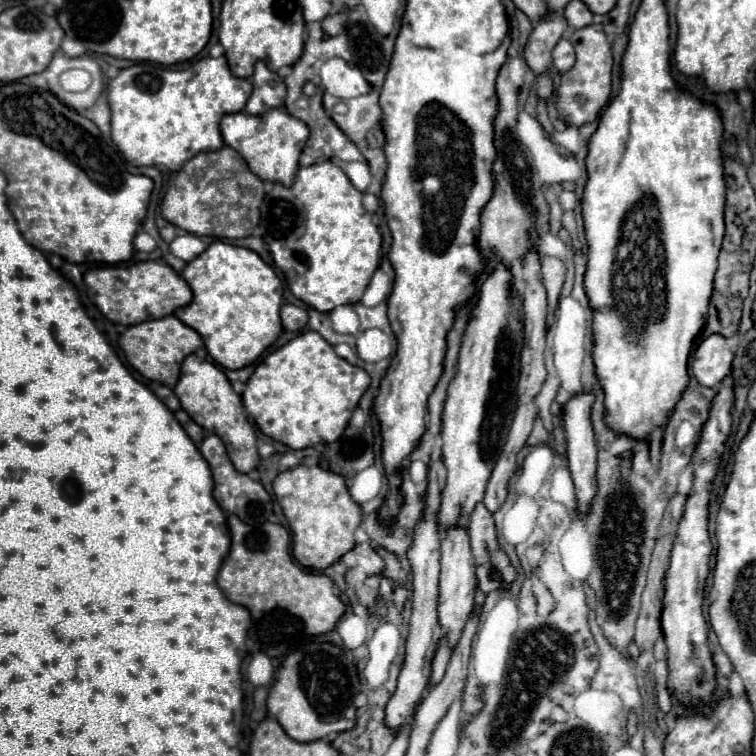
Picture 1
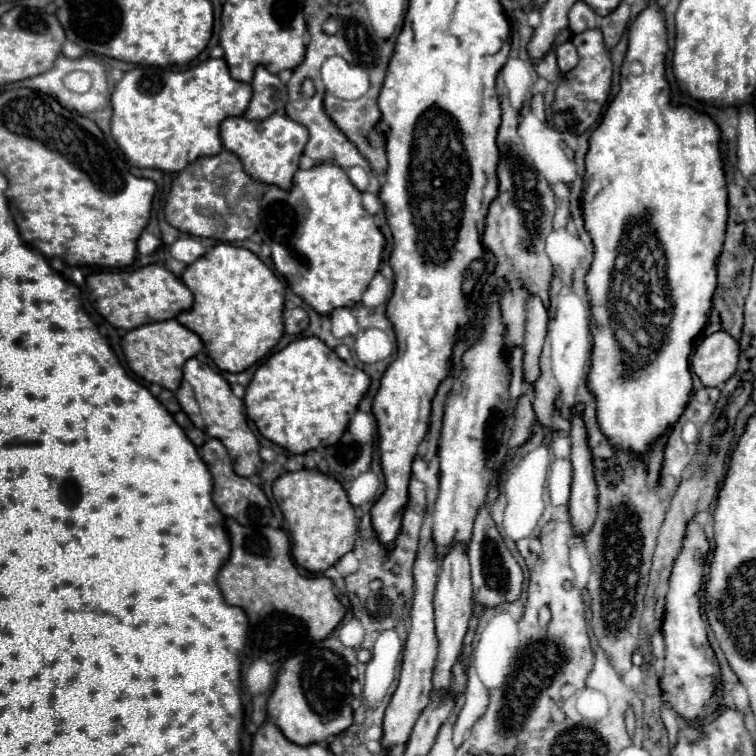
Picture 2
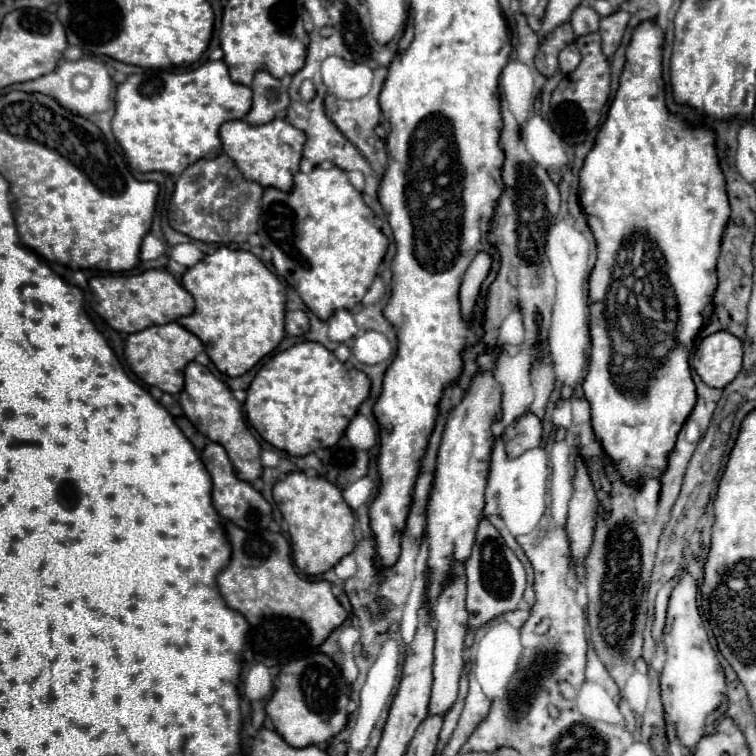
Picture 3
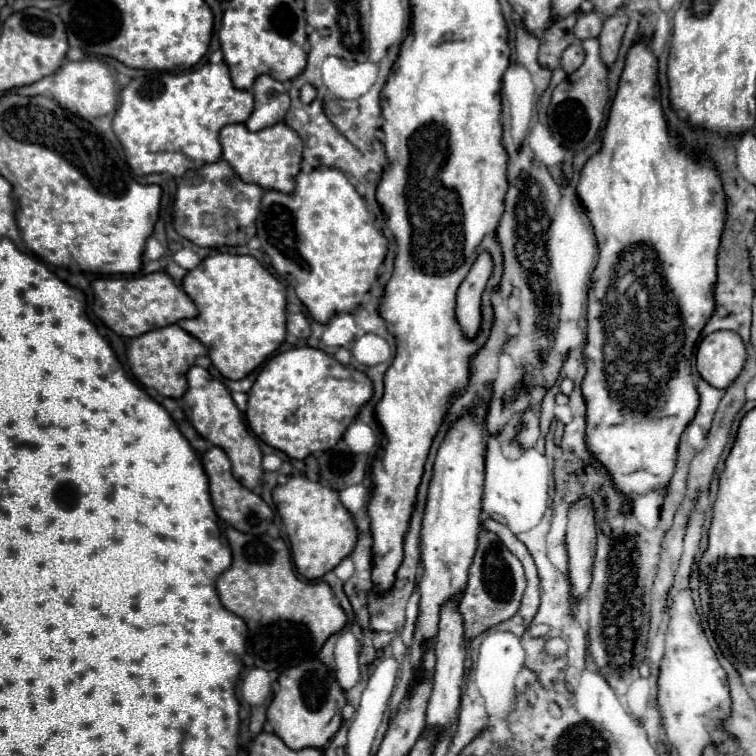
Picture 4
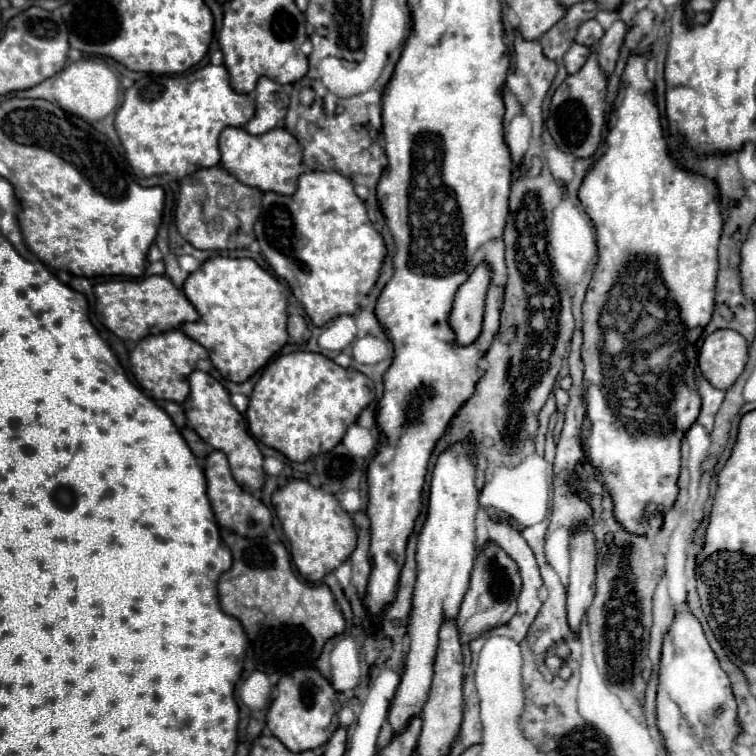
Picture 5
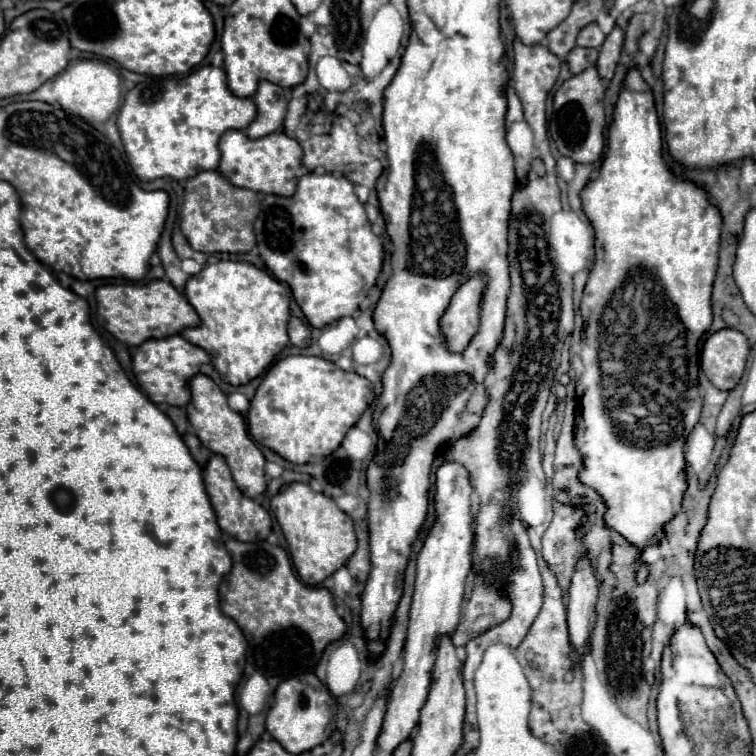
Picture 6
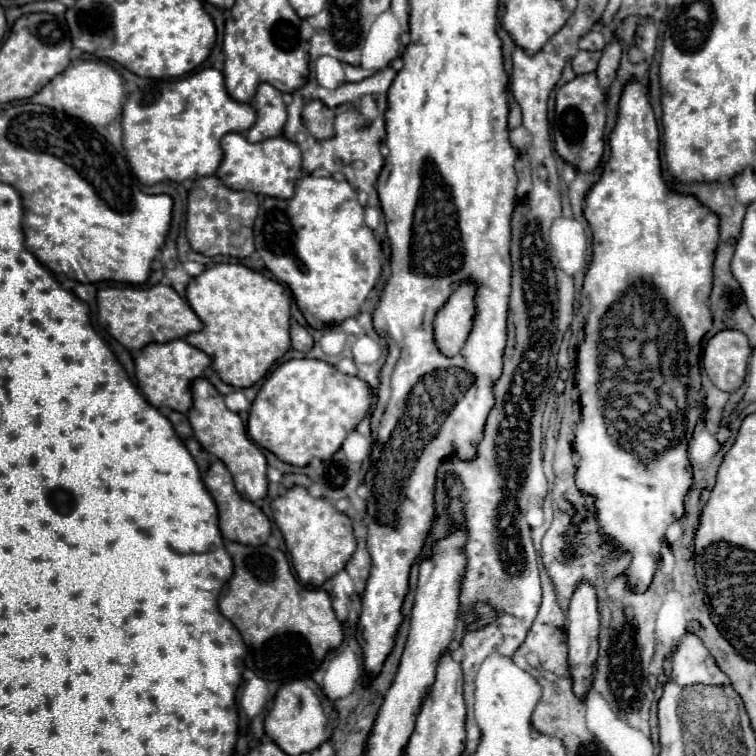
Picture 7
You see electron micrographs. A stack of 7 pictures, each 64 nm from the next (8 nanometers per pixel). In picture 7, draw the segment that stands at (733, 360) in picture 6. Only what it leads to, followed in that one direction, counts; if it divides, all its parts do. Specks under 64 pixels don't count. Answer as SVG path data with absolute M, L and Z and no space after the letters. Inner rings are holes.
M720 330L706 342L702 364L716 388L736 392L744 382L748 356L750 344L740 330Z

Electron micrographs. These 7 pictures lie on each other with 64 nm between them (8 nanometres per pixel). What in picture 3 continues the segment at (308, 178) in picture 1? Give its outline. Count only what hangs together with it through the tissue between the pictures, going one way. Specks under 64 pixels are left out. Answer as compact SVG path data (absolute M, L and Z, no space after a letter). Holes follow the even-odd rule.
M316 166L308 174L296 172L290 192L266 188L262 196L258 236L262 240L262 246L272 252L272 264L276 272L298 292L304 304L320 320L328 320L332 312L340 308L354 310L362 302L366 290L378 274L378 266L388 248L388 238L376 228L372 210L364 204L362 194L352 188L346 172L338 166Z

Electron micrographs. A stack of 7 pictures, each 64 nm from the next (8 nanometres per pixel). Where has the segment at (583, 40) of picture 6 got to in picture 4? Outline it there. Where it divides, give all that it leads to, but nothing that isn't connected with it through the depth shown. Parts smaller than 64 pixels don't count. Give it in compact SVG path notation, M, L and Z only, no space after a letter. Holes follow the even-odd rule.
M590 10L590 12L580 12L576 18L576 28L574 28L574 36L578 40L586 40L586 38L596 38L600 34L602 28L602 20L600 16Z

